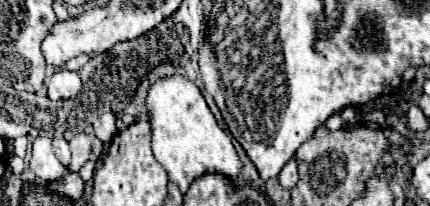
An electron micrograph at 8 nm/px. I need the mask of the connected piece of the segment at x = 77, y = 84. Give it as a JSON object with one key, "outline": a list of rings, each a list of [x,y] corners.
{"outline":[[[58,71],[50,77],[48,97],[52,101],[76,99],[80,89],[82,89],[82,81],[80,81],[80,75],[76,71]]]}

